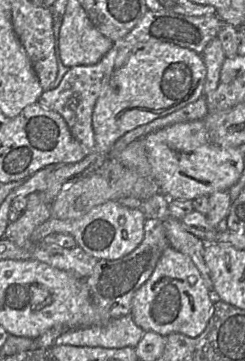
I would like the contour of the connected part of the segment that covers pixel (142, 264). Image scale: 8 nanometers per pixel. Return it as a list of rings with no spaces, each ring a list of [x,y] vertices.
[[[146,219],[144,238],[135,250],[117,260],[98,260],[92,274],[85,279],[93,302],[106,310],[111,318],[129,315],[134,294],[150,278],[162,253],[169,246],[162,219]]]

